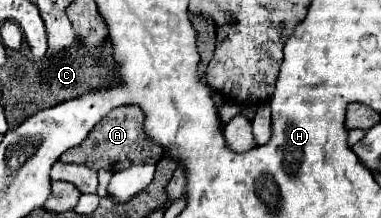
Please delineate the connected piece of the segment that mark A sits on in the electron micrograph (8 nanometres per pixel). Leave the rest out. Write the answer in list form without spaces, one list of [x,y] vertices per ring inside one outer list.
[[[118,106],[110,110],[98,124],[92,128],[92,132],[84,138],[82,144],[74,146],[72,150],[64,152],[60,156],[62,162],[76,162],[76,164],[88,164],[90,168],[104,168],[110,172],[120,172],[124,168],[130,168],[134,164],[158,164],[162,158],[164,148],[156,144],[146,132],[144,132],[144,112],[138,106]]]

